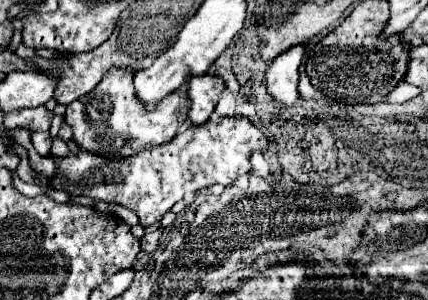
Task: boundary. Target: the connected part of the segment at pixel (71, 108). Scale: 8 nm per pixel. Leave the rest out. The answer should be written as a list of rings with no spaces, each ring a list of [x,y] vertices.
[[[111,67],[93,91],[67,105],[65,121],[71,125],[73,139],[79,147],[101,155],[105,153],[105,149],[127,149],[127,155],[135,155],[143,149],[159,147],[177,135],[179,127],[185,121],[185,107],[189,107],[187,83],[183,83],[181,91],[173,91],[173,95],[167,95],[153,111],[145,111],[145,105],[133,91],[135,73],[137,69]]]

